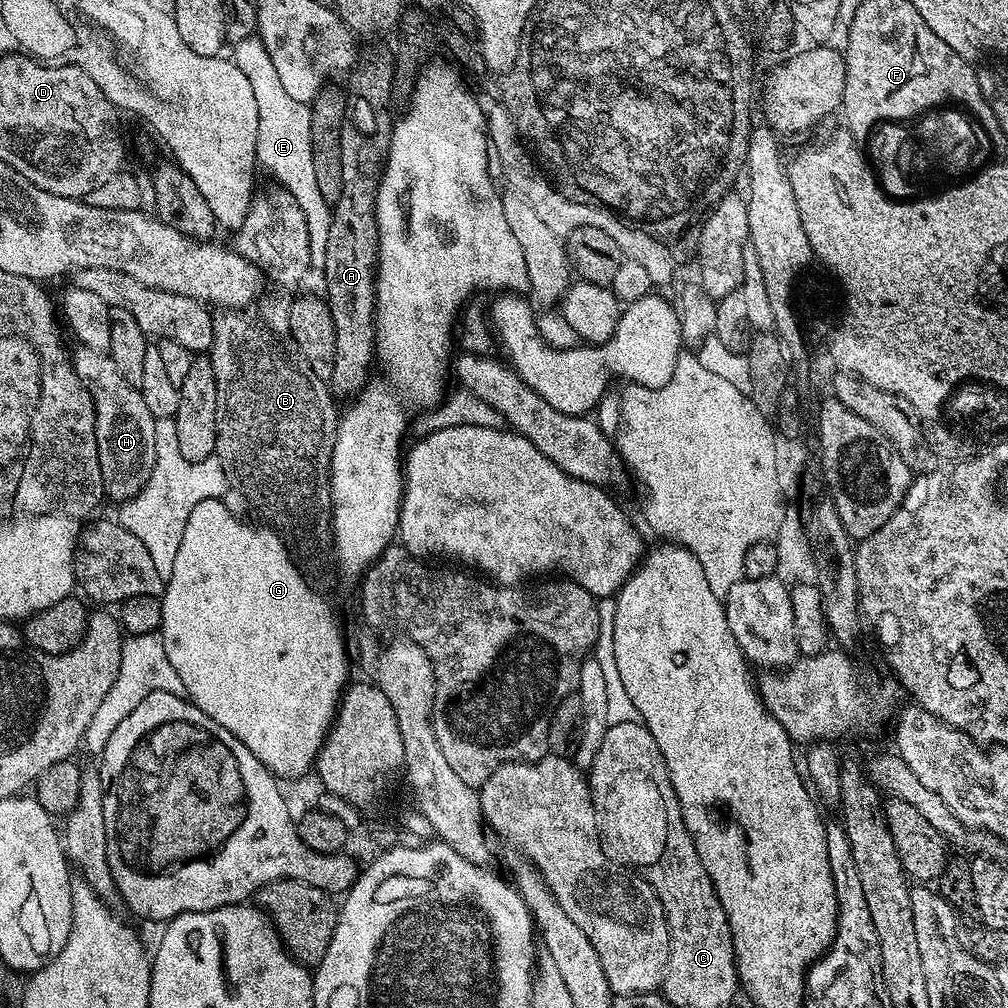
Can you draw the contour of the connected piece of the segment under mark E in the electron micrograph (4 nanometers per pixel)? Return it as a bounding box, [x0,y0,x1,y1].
[231,35,332,266]

